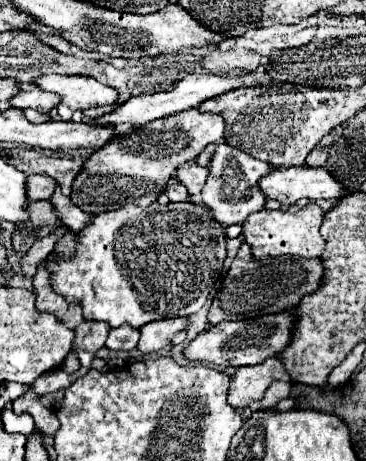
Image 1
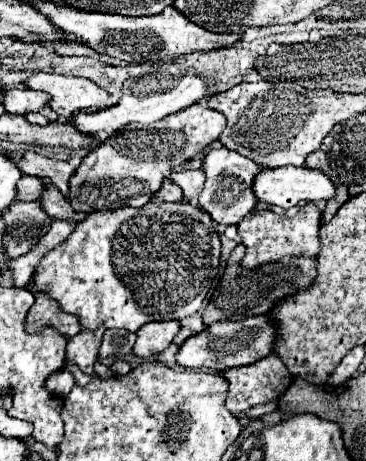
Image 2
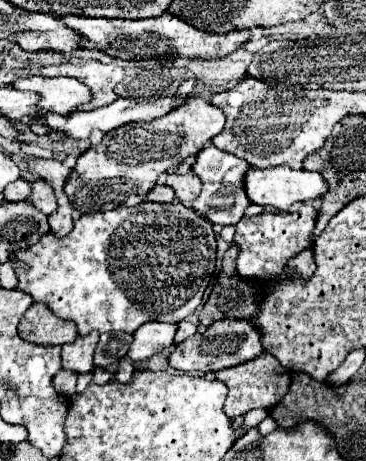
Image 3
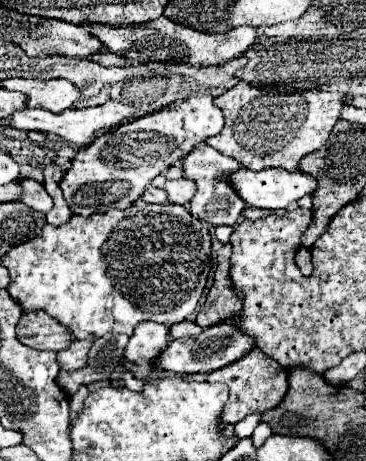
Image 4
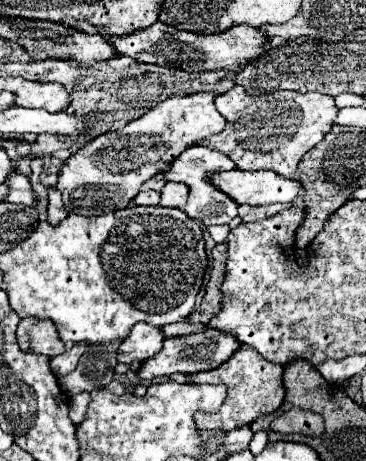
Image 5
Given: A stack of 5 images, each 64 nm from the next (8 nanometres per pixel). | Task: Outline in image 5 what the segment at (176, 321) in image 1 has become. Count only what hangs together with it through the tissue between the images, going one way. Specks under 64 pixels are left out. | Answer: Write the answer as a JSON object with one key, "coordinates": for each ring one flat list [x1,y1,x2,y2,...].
{"coordinates":[[134,324,130,334,122,340,118,348,118,362,124,364,134,364,142,362,156,352,160,352,160,344,164,342,164,336,160,328,150,326,150,324]]}

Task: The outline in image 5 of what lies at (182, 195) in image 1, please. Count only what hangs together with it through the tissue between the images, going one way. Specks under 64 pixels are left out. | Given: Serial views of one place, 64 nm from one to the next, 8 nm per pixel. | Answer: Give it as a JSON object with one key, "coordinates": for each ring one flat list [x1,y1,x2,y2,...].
{"coordinates":[[142,190,142,192,136,194,136,198,132,202,138,204,138,206,152,206,152,204,160,202,158,198,160,198,158,192,154,192,154,190]]}

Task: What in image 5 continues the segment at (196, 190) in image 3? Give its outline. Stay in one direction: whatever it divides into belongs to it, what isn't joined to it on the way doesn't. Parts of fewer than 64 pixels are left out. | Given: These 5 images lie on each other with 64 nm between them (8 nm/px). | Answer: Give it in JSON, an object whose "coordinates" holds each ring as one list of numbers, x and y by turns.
{"coordinates":[[164,184,160,190,160,204,168,208,184,208,184,200,188,198,188,188,184,184]]}

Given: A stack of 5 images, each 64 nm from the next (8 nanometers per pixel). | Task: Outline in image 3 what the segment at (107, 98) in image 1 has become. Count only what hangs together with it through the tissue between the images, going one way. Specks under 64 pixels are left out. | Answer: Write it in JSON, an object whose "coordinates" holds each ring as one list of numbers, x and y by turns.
{"coordinates":[[32,76,32,78,18,78,12,82,12,86,16,90,36,92,40,96,36,102,38,108,62,116,66,116,68,112,76,110,78,106,90,100,90,90,76,78]]}

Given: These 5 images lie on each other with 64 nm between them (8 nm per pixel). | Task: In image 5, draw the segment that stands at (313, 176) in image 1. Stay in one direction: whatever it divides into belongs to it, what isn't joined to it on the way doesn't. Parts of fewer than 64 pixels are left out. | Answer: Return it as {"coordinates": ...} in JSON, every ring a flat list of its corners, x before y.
{"coordinates":[[268,170,258,172,216,172,210,176,210,182,216,190,230,196,236,204,248,204,248,206,264,206,264,204,290,204,302,184,296,180,284,180,282,176,276,176]]}

